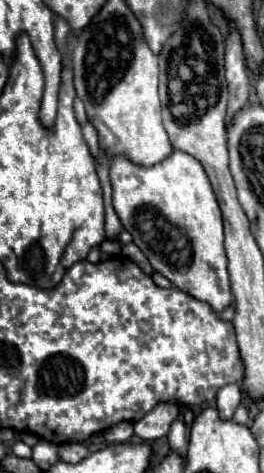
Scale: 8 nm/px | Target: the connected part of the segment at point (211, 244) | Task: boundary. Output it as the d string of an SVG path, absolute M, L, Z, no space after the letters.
M172 150L168 158L154 166L142 166L130 158L118 154L110 162L110 182L112 182L112 200L114 210L124 226L134 236L134 244L144 252L148 262L156 272L166 276L176 288L186 290L190 296L208 302L216 312L222 312L232 302L230 280L228 280L228 258L224 252L224 230L222 230L222 212L218 208L210 180L202 164L182 152Z

